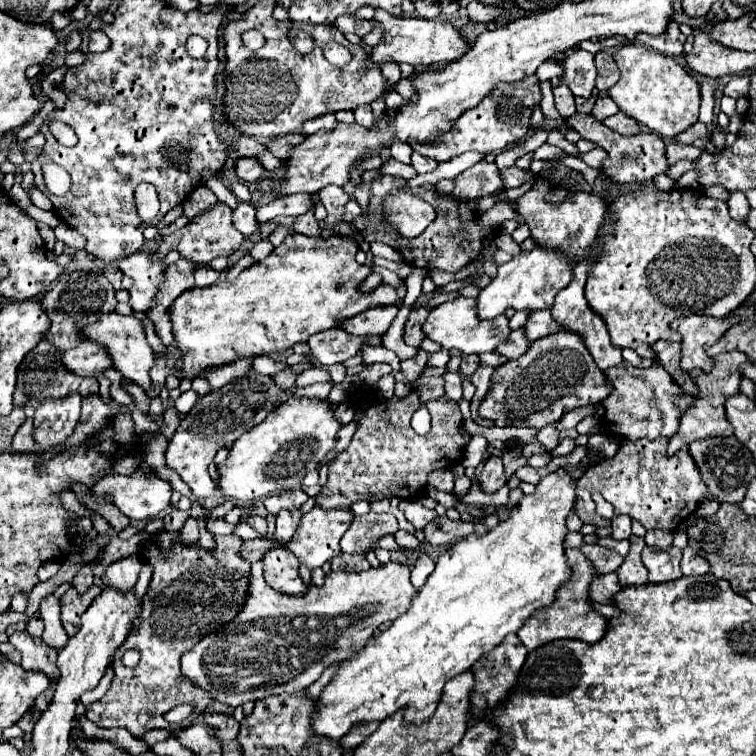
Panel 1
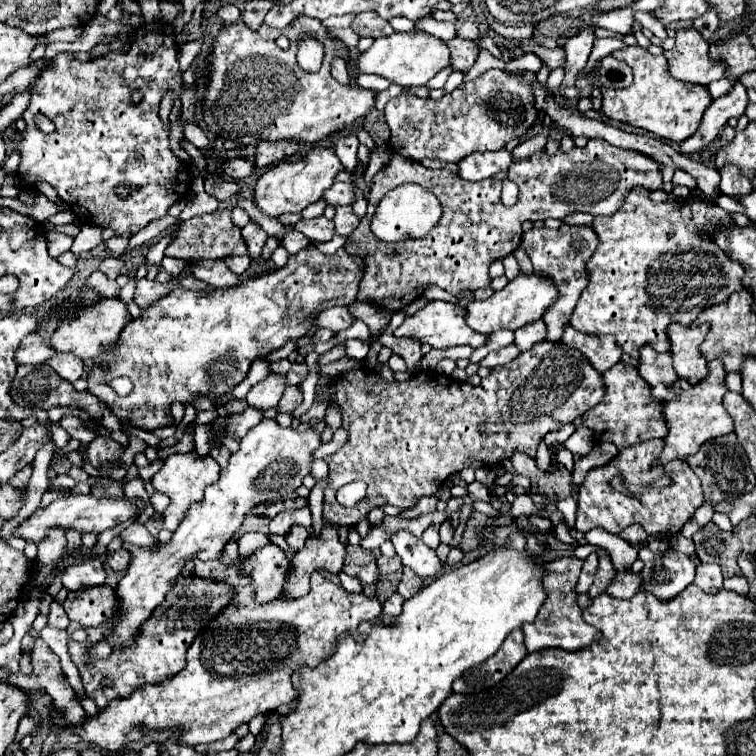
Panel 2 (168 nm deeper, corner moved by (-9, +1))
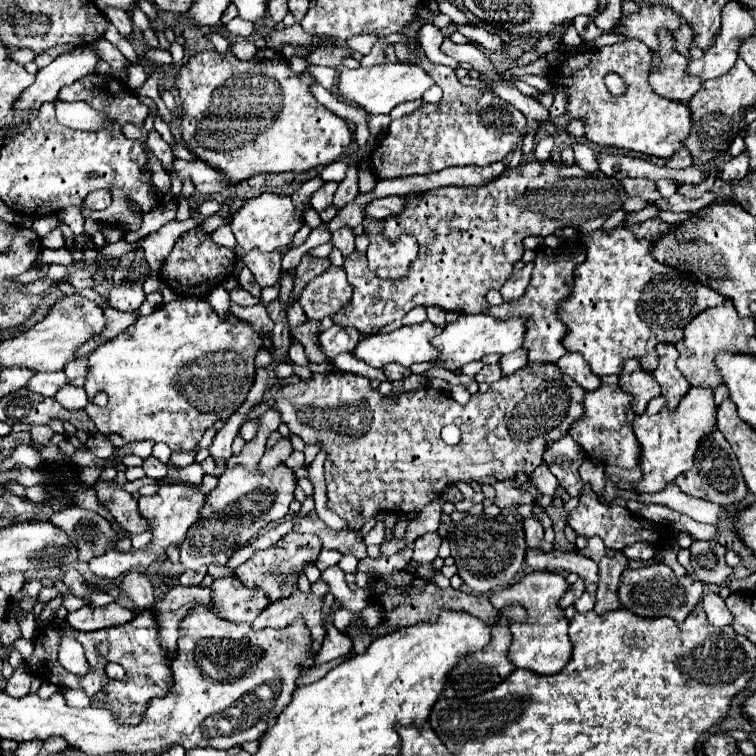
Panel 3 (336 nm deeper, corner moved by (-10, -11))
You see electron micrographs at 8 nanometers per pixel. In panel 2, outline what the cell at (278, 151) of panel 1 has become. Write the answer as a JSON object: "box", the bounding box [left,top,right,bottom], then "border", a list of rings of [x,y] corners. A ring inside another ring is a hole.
{"box":[253,142,297,168],"border":[[[261,142],[255,150],[255,160],[253,164],[259,166],[259,168],[265,168],[265,166],[273,166],[277,162],[281,162],[281,154],[285,152],[291,152],[293,148],[297,148],[295,142]]]}

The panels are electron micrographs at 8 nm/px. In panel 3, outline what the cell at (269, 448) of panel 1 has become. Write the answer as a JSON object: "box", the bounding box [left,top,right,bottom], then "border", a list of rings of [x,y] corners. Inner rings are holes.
{"box":[180,462,298,570],"border":[[[280,462],[276,468],[268,472],[246,470],[244,466],[228,468],[220,478],[218,486],[208,494],[208,506],[202,508],[200,518],[186,532],[184,542],[180,544],[180,564],[190,570],[198,570],[200,566],[220,564],[226,566],[232,554],[252,542],[264,524],[274,520],[282,520],[288,514],[290,502],[294,500],[294,490],[298,486],[298,478],[290,466]]]}

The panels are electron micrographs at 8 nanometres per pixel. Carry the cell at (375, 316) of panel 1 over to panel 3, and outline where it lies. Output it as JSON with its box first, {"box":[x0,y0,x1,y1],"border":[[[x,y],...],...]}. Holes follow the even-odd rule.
{"box":[292,320,326,364],"border":[[[306,320],[302,326],[292,328],[292,336],[304,346],[306,356],[310,362],[314,364],[322,364],[326,360],[326,354],[322,352],[322,344],[320,344],[320,322],[318,320]]]}

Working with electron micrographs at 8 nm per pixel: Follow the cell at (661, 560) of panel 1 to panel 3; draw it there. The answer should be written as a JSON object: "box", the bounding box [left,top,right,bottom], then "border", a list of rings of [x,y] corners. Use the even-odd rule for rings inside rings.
{"box":[620,564,704,622],"border":[[[654,564],[654,566],[642,566],[638,570],[626,570],[620,580],[620,600],[622,606],[628,608],[630,612],[638,616],[668,616],[678,622],[682,622],[690,610],[698,604],[702,596],[704,584],[700,580],[694,580],[692,576],[676,576],[672,568],[664,564]]]}

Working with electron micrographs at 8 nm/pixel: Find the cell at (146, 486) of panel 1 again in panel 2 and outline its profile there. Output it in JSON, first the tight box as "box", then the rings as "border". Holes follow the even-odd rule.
{"box":[15,494,137,544],"border":[[[89,494],[85,496],[67,496],[61,500],[51,502],[45,508],[37,508],[23,524],[19,524],[19,528],[15,530],[15,536],[27,540],[27,542],[35,542],[39,544],[41,540],[47,538],[47,530],[49,528],[63,528],[63,530],[77,530],[81,534],[93,532],[93,534],[101,534],[107,528],[113,528],[125,520],[129,520],[137,510],[133,510],[133,504],[127,498],[115,500],[115,498],[103,498],[97,500]]]}

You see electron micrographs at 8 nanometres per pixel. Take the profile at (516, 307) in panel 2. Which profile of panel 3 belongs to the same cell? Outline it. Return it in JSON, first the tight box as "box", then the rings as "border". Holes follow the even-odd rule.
{"box":[434,314,526,372],"border":[[[460,314],[460,318],[456,322],[446,324],[442,334],[438,334],[434,338],[434,346],[440,348],[438,360],[446,360],[444,368],[454,372],[472,360],[480,360],[486,354],[492,354],[492,352],[508,354],[508,352],[518,350],[524,342],[524,336],[526,336],[526,318],[524,316],[512,316],[512,318],[498,320],[496,316],[490,316],[490,314],[476,314],[476,316]]]}

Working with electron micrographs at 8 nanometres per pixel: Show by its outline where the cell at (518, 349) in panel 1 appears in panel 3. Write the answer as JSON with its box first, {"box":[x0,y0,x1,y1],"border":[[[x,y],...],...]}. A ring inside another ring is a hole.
{"box":[476,364,502,384],"border":[[[490,364],[490,366],[484,366],[476,376],[476,382],[488,382],[488,384],[492,384],[492,382],[496,382],[496,380],[500,380],[502,378],[502,370],[500,370],[500,364]]]}

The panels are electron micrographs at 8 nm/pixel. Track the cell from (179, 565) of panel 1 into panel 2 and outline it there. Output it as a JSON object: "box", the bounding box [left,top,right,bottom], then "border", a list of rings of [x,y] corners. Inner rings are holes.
{"box":[69,576,233,708],"border":[[[193,576],[177,578],[173,588],[167,592],[165,600],[153,610],[153,616],[145,620],[145,628],[141,628],[141,636],[137,636],[137,644],[133,644],[133,648],[125,648],[125,652],[115,652],[109,660],[93,660],[93,664],[85,668],[85,648],[101,640],[103,624],[87,630],[89,634],[87,642],[77,644],[75,640],[69,640],[69,656],[79,668],[81,682],[87,696],[91,696],[95,704],[103,708],[107,706],[109,700],[113,700],[111,694],[127,698],[135,688],[143,684],[157,684],[167,678],[173,678],[177,672],[185,668],[185,652],[193,642],[193,638],[199,634],[199,628],[205,628],[205,624],[211,622],[231,600],[233,600],[233,594],[229,584],[201,580]],[[173,604],[177,604],[177,608],[173,608]],[[105,676],[113,680],[111,688],[103,688],[99,684]]]}

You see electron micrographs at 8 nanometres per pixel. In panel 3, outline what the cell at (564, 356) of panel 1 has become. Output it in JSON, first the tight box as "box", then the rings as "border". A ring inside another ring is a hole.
{"box":[268,362,586,530],"border":[[[532,362],[528,364],[526,368],[510,374],[510,376],[504,376],[500,378],[498,382],[490,384],[490,390],[486,394],[474,394],[470,396],[468,404],[460,406],[458,402],[454,402],[454,398],[450,398],[448,392],[444,390],[434,390],[432,386],[422,386],[414,392],[404,392],[400,394],[398,398],[394,398],[392,394],[390,396],[382,396],[378,390],[370,388],[370,380],[364,378],[364,376],[358,376],[358,374],[350,374],[350,372],[332,372],[332,374],[312,374],[312,380],[306,382],[298,382],[298,384],[288,384],[284,388],[280,386],[274,386],[270,392],[268,392],[268,398],[274,396],[276,398],[276,410],[280,410],[282,414],[282,420],[288,424],[288,428],[298,434],[306,444],[312,444],[312,442],[320,442],[322,444],[322,450],[328,452],[328,458],[324,462],[324,478],[326,478],[326,496],[328,496],[328,508],[332,512],[336,512],[340,518],[344,518],[348,522],[348,528],[350,530],[358,530],[364,522],[368,522],[378,510],[384,510],[384,512],[404,512],[404,514],[418,514],[430,500],[438,498],[442,494],[442,490],[450,484],[458,484],[458,482],[466,482],[466,484],[496,484],[500,480],[506,480],[506,478],[514,478],[514,474],[518,472],[526,472],[526,474],[532,474],[536,470],[536,466],[542,462],[542,454],[546,452],[546,448],[554,442],[554,440],[560,440],[564,434],[568,434],[568,430],[572,428],[572,424],[576,420],[582,418],[584,414],[584,396],[586,396],[586,390],[582,386],[578,386],[570,376],[566,376],[564,372],[560,372],[560,368],[556,364],[548,364],[548,362]],[[446,424],[454,424],[460,428],[462,432],[462,438],[460,442],[456,444],[458,446],[458,452],[454,452],[454,446],[448,446],[442,438],[440,438],[440,430],[446,426]],[[356,506],[362,506],[362,512],[358,514],[354,508]]]}

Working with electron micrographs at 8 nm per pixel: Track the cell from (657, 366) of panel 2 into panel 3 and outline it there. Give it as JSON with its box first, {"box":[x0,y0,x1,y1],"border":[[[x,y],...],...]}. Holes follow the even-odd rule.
{"box":[620,358,660,414],"border":[[[630,358],[624,364],[624,370],[620,374],[620,386],[624,392],[630,392],[634,396],[634,412],[642,414],[648,400],[660,396],[660,386],[654,380],[652,372],[646,372],[638,360]]]}

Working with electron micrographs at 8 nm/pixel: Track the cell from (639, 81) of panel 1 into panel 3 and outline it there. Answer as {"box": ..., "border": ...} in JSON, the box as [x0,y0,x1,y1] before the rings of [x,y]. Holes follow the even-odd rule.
{"box":[548,40,692,158],"border":[[[640,40],[618,42],[602,48],[586,48],[576,54],[564,54],[562,62],[548,70],[548,78],[554,86],[566,88],[570,94],[568,114],[570,118],[586,120],[586,138],[624,150],[652,154],[660,158],[672,158],[682,148],[682,142],[690,136],[692,112],[688,104],[656,96],[648,84],[652,68],[652,52]],[[616,72],[624,78],[628,90],[622,96],[606,92],[604,76]]]}

